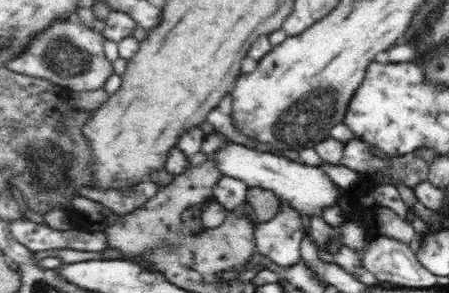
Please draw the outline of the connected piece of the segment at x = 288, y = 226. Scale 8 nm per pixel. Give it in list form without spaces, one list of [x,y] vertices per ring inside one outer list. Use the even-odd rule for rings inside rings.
[[[277,199],[281,203],[277,216],[255,226],[255,250],[277,266],[290,267],[301,260],[300,244],[306,233],[300,214],[284,200]]]

